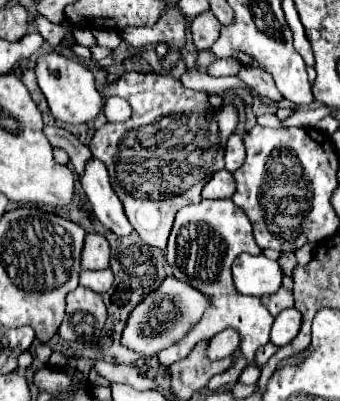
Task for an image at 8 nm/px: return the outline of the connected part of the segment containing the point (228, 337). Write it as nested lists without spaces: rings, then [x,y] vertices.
[[[223,330],[221,334],[213,336],[207,344],[207,356],[211,360],[221,360],[233,354],[233,350],[239,348],[239,334],[235,330]]]

